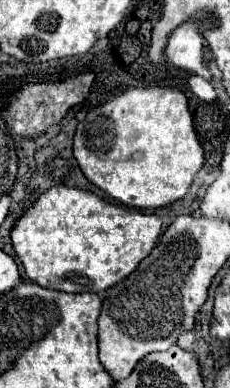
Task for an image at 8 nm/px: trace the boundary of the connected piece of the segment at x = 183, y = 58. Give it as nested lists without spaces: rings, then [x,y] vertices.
[[[185,23],[175,29],[175,33],[169,37],[169,43],[163,51],[165,61],[179,67],[187,69],[207,81],[211,81],[211,71],[209,67],[201,61],[203,55],[203,37],[199,33],[197,23]]]

